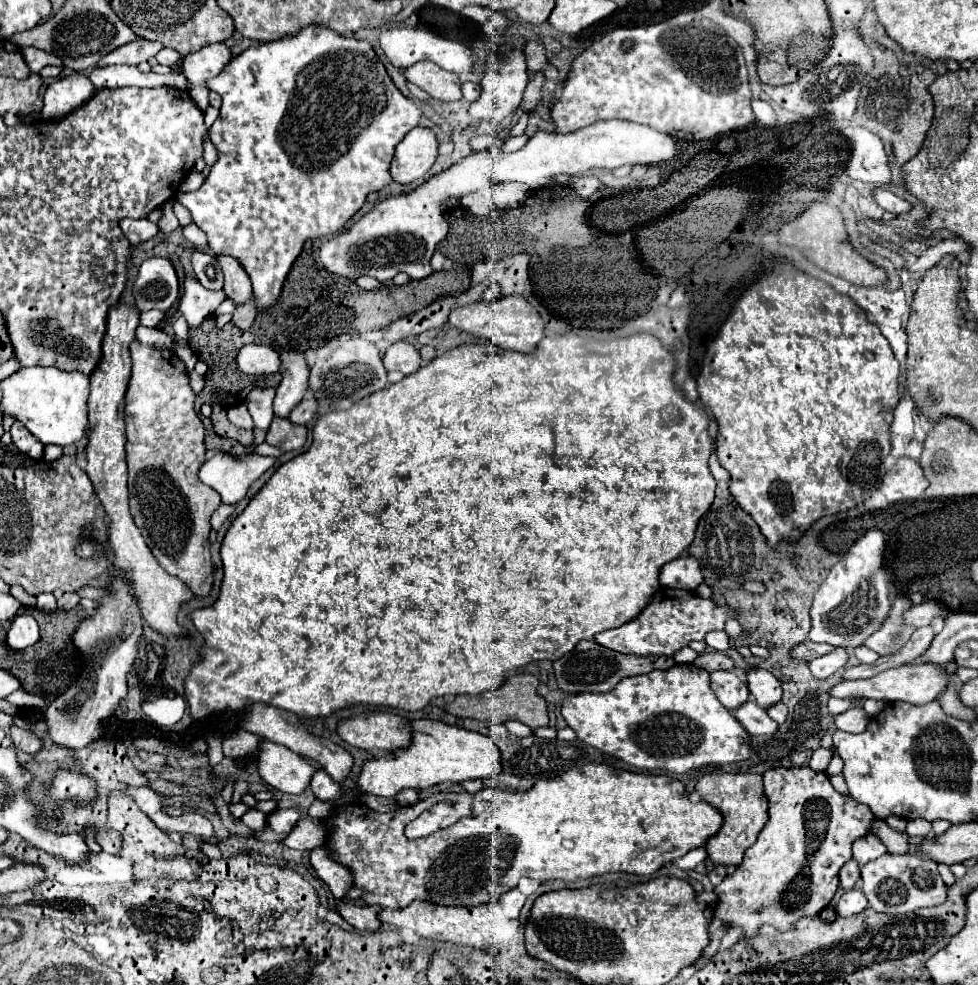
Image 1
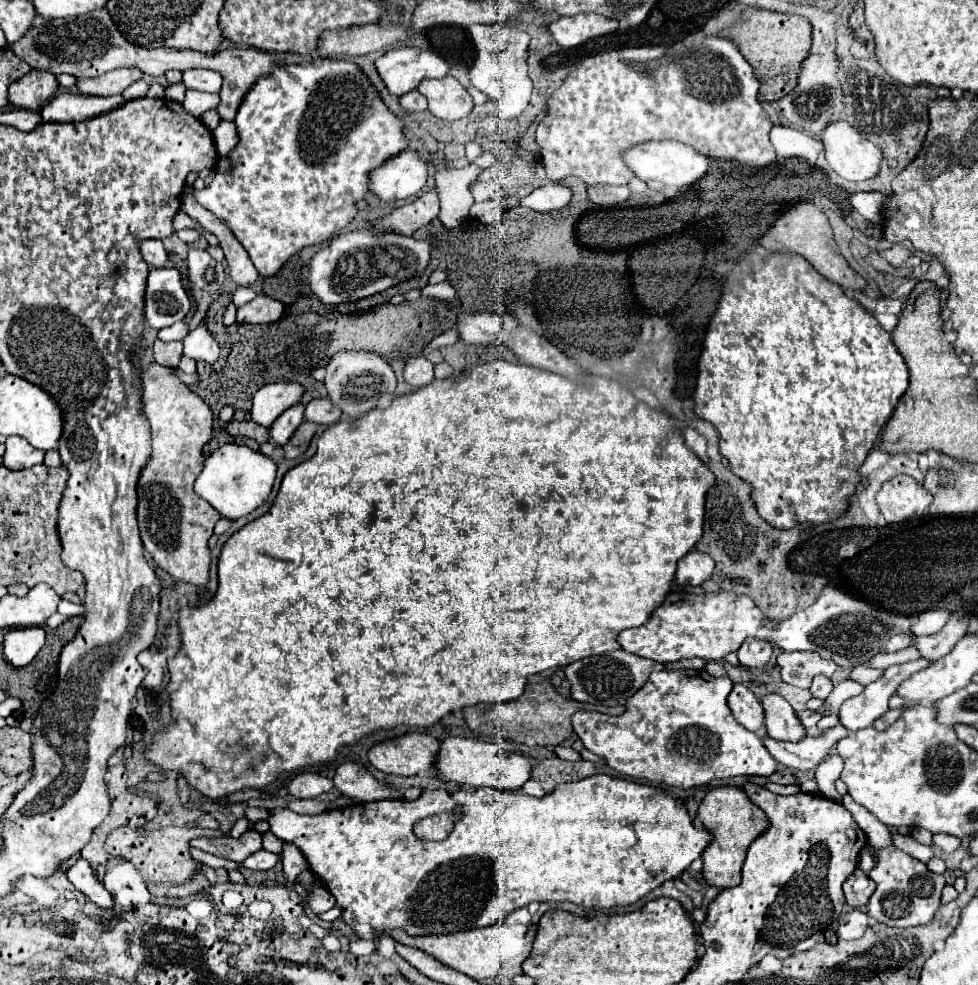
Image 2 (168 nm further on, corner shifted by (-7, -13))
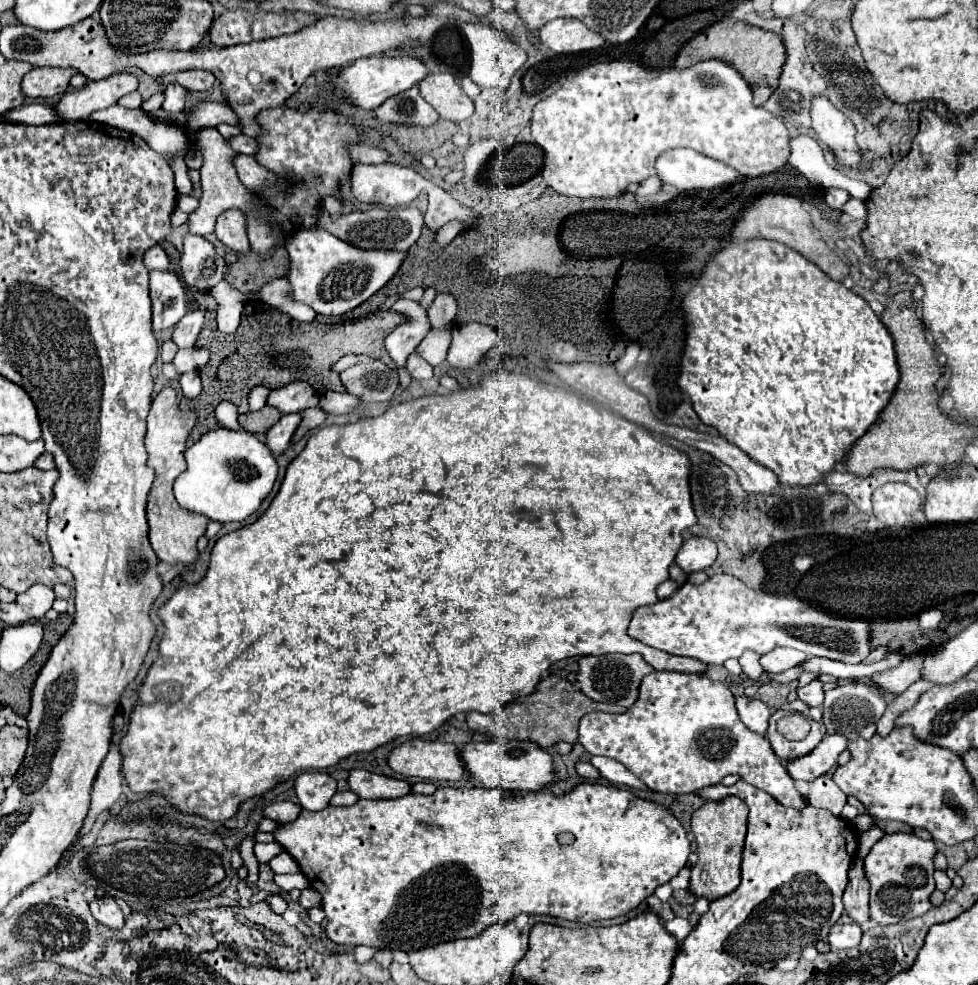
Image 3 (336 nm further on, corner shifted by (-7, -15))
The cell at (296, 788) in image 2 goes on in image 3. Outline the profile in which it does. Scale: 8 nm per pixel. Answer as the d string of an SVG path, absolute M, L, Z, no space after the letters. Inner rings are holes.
M304 772L294 782L300 806L306 810L324 810L336 792L336 780L324 772Z

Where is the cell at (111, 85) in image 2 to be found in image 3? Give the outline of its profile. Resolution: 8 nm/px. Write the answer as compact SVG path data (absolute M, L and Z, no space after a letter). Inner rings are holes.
M128 72L112 74L104 80L88 82L80 90L66 92L58 100L58 104L54 104L54 110L58 112L58 118L64 122L80 122L80 120L86 122L92 112L116 104L120 96L136 88L138 88L136 76Z

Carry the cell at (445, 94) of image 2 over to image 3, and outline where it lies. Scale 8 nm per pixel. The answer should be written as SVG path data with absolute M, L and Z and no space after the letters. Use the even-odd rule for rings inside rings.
M428 74L418 82L422 98L436 108L444 120L466 120L474 112L474 102L464 94L452 74Z

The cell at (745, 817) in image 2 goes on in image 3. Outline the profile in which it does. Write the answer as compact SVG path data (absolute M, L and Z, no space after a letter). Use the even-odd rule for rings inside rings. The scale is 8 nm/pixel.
M736 796L720 804L702 804L692 814L692 832L696 836L698 862L692 866L688 890L694 896L704 896L710 902L730 894L740 884L740 858L746 836L746 804Z

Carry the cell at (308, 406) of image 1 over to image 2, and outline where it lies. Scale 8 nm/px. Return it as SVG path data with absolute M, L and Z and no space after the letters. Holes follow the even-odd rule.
M320 398L320 400L312 400L306 404L304 420L320 424L320 426L330 426L340 420L340 414L342 412L336 406L332 406L332 402L328 398Z

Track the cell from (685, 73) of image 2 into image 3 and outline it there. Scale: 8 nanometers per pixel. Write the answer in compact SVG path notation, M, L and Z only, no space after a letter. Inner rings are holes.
M622 60L597 62L592 66L583 67L571 73L558 92L554 92L552 96L548 96L546 100L542 100L534 106L530 128L532 128L534 142L544 150L544 166L542 166L542 172L540 172L542 178L558 194L576 196L576 198L614 198L614 196L620 196L620 194L626 192L626 188L632 182L642 182L642 180L654 176L654 174L648 174L648 168L654 166L656 158L662 152L672 150L672 148L680 148L680 146L692 148L692 150L696 150L700 154L706 154L710 158L716 158L716 160L724 160L724 164L730 164L742 176L748 176L748 178L780 170L788 162L788 156L790 156L790 132L788 132L788 128L776 116L766 112L764 108L756 108L752 104L752 92L750 92L750 86L746 84L746 80L742 80L742 76L738 76L738 72L734 72L734 68L730 68L730 64L722 64L720 60L698 62L698 64L694 64L692 68L686 68L686 70L676 70L676 68L650 70L650 68L644 68L640 64L622 62Z

